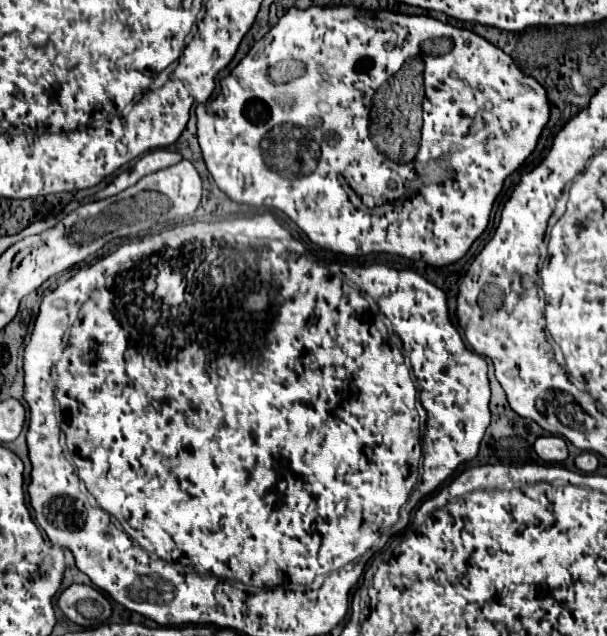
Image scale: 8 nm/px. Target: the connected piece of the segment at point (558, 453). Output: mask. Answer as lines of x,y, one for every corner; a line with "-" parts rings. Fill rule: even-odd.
542,436
534,444
536,454
544,462
562,462
568,458
568,446
560,436

